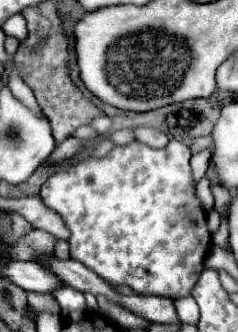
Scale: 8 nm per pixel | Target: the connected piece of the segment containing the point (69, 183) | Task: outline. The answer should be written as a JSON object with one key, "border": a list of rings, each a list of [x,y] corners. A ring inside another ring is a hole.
{"border":[[[131,141],[129,145],[113,147],[101,159],[85,159],[57,171],[43,183],[39,195],[43,195],[43,203],[65,221],[71,233],[69,253],[73,259],[113,285],[129,285],[143,295],[179,299],[191,295],[203,271],[203,257],[211,245],[205,213],[195,197],[189,159],[191,151],[181,141],[171,141],[163,149]]]}

